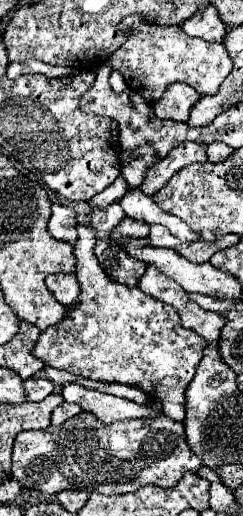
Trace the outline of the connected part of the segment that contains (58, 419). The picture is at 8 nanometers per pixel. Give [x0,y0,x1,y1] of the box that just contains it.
[51,402,83,426]

